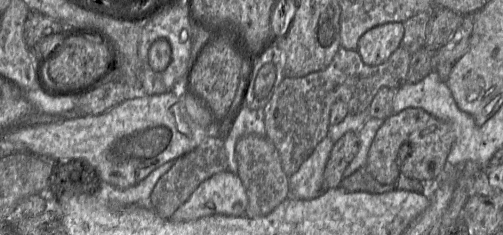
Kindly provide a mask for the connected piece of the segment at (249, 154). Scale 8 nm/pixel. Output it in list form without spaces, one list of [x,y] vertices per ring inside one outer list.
[[[245,134],[236,143],[237,175],[248,197],[245,215],[250,218],[269,214],[289,197],[289,179],[282,169],[279,153],[267,136]]]

